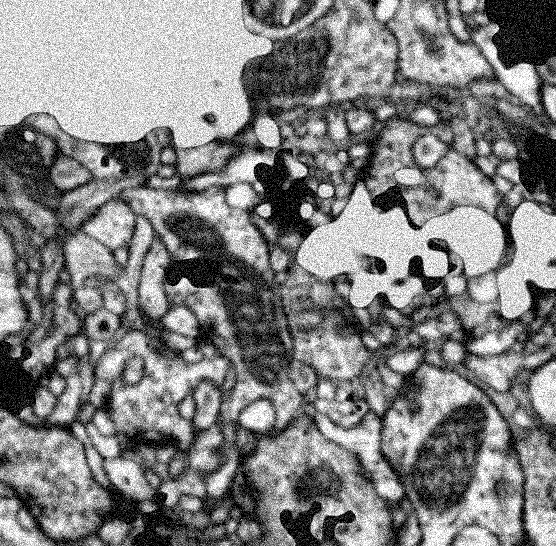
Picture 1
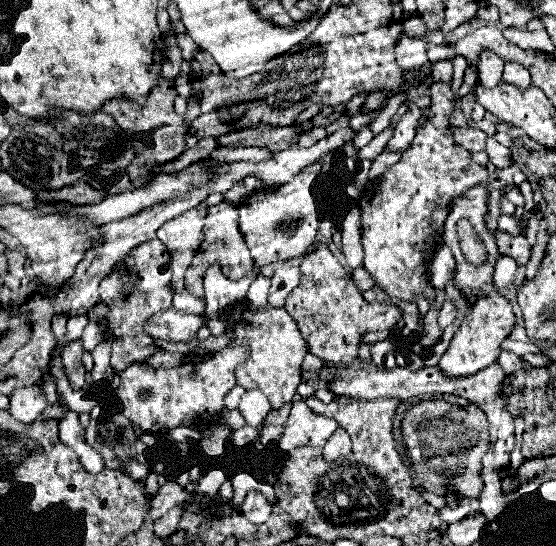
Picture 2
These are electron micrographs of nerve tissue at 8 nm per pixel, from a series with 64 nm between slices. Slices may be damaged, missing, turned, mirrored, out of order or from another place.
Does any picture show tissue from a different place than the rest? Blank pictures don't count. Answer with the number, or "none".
none

